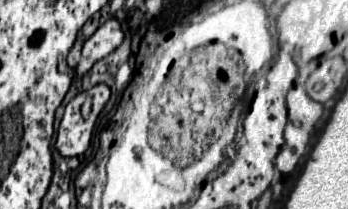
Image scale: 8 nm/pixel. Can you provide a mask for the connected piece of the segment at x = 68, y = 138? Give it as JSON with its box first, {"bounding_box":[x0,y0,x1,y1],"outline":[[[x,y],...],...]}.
{"bounding_box":[57,86,111,156],"outline":[[[93,86],[77,94],[67,106],[57,134],[57,150],[63,156],[79,156],[89,148],[95,120],[111,96],[109,86]]]}

